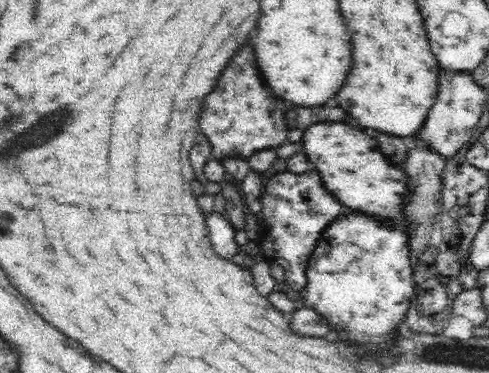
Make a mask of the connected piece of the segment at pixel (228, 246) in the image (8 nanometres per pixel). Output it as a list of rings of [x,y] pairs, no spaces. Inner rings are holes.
[[[212,211],[206,217],[206,226],[212,248],[216,254],[229,261],[238,252],[241,234],[234,229],[229,218],[225,218],[216,211]]]

